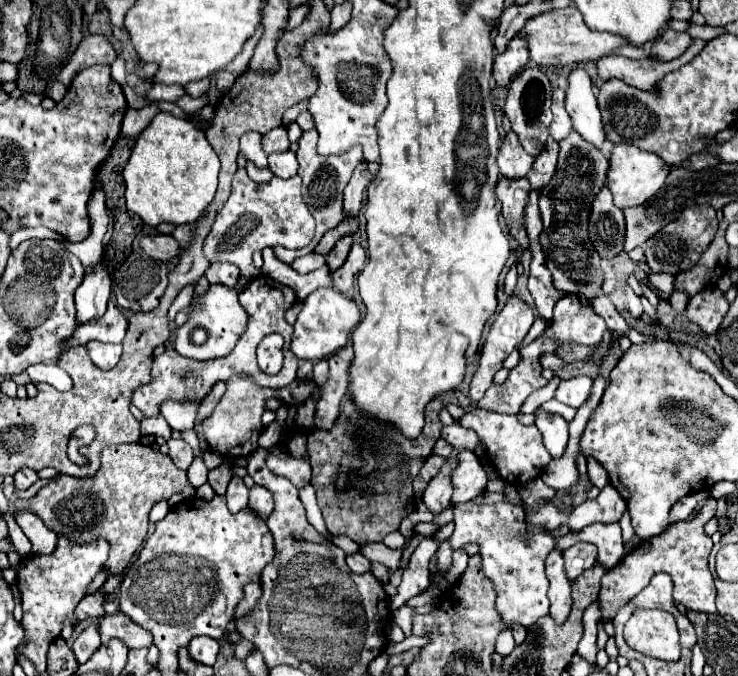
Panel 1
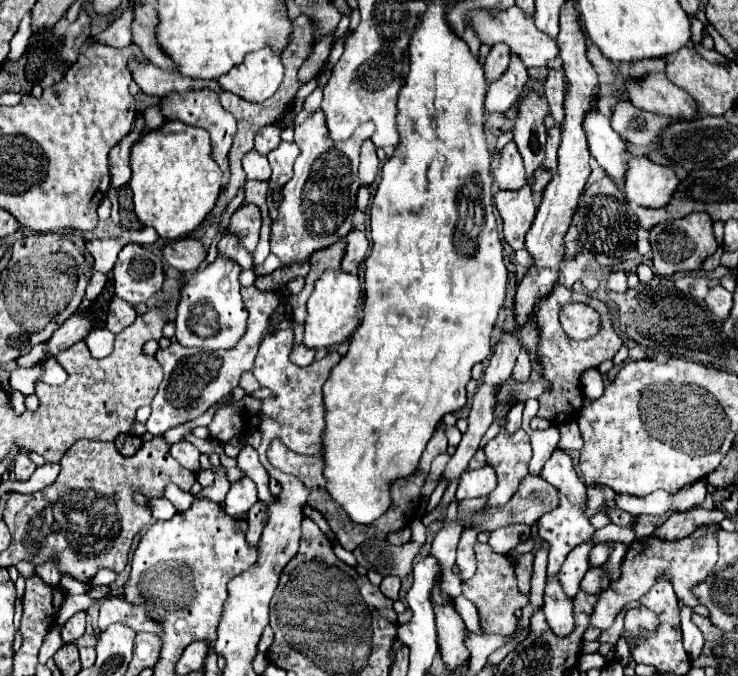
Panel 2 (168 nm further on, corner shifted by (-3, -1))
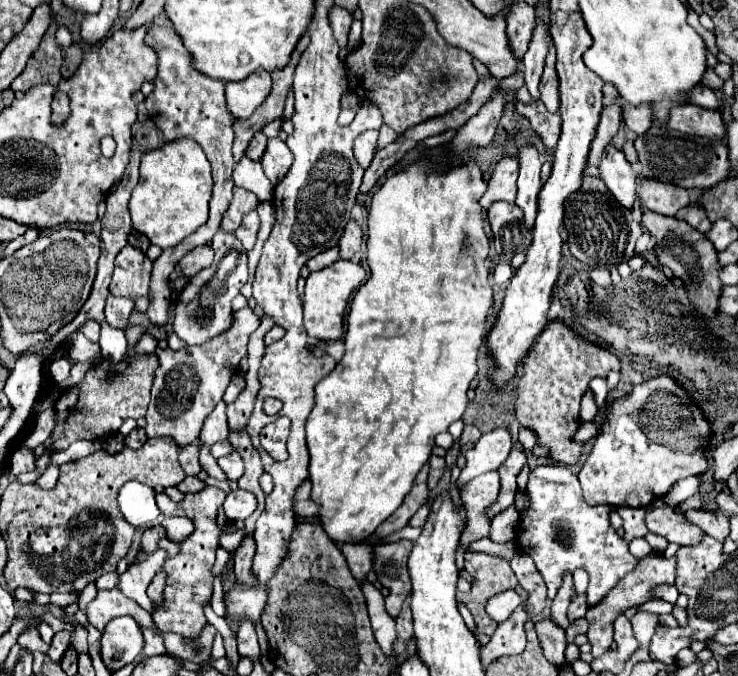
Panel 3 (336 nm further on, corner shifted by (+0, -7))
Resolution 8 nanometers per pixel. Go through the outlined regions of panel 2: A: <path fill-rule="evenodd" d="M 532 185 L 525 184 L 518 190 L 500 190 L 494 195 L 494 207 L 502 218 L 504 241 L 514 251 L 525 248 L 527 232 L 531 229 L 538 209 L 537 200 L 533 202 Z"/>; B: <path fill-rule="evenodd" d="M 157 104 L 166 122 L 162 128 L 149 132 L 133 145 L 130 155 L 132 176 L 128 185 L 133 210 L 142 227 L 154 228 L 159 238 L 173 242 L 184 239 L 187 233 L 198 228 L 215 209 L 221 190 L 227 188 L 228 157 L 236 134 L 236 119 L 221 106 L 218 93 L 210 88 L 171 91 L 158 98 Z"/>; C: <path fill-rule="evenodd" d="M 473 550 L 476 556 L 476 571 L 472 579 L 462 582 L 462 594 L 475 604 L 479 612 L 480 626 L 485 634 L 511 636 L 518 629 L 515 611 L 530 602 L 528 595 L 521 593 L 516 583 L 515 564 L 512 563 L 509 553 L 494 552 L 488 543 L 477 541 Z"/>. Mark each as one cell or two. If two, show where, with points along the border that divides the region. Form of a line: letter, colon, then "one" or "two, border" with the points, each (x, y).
A: one
B: two, border (166, 121), (177, 120), (202, 127), (207, 132), (211, 157), (221, 173), (221, 189)
C: one

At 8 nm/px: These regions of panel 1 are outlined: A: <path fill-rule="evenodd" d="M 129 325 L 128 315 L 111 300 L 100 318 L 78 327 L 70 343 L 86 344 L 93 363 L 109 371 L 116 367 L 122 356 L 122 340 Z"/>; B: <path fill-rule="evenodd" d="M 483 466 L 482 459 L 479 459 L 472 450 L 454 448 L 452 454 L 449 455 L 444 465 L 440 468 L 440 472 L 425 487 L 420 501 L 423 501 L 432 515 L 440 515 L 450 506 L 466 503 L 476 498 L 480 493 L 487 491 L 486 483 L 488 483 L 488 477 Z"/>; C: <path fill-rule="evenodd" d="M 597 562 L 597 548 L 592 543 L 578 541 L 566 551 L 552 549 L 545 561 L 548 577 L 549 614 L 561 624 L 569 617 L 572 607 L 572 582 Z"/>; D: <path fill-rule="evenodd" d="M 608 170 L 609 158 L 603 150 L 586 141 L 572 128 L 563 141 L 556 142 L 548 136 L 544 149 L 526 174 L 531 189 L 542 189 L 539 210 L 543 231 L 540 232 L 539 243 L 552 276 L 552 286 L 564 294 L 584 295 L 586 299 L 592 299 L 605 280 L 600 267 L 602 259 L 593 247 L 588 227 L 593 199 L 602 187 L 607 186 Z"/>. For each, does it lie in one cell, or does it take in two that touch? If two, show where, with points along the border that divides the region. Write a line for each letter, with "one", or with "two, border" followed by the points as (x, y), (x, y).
A: two, border (85, 343), (88, 340), (94, 339), (120, 344)
B: two, border (462, 449), (458, 452), (454, 467), (450, 472), (452, 487), (451, 505)
C: two, border (563, 552), (564, 569), (566, 575), (572, 581)
D: two, border (559, 142), (555, 169), (549, 181), (541, 188)

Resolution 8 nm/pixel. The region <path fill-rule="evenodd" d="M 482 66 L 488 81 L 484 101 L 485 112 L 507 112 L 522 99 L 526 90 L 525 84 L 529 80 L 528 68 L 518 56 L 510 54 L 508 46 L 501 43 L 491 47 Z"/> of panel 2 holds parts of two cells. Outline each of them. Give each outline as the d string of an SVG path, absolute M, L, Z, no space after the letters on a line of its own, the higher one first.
M498 43L491 47L489 55L482 62L488 83L498 80L502 76L502 72L508 68L511 56L509 48L505 44Z
M511 56L508 68L502 72L502 76L488 83L484 101L486 113L505 113L522 99L525 84L529 80L527 70L518 56Z

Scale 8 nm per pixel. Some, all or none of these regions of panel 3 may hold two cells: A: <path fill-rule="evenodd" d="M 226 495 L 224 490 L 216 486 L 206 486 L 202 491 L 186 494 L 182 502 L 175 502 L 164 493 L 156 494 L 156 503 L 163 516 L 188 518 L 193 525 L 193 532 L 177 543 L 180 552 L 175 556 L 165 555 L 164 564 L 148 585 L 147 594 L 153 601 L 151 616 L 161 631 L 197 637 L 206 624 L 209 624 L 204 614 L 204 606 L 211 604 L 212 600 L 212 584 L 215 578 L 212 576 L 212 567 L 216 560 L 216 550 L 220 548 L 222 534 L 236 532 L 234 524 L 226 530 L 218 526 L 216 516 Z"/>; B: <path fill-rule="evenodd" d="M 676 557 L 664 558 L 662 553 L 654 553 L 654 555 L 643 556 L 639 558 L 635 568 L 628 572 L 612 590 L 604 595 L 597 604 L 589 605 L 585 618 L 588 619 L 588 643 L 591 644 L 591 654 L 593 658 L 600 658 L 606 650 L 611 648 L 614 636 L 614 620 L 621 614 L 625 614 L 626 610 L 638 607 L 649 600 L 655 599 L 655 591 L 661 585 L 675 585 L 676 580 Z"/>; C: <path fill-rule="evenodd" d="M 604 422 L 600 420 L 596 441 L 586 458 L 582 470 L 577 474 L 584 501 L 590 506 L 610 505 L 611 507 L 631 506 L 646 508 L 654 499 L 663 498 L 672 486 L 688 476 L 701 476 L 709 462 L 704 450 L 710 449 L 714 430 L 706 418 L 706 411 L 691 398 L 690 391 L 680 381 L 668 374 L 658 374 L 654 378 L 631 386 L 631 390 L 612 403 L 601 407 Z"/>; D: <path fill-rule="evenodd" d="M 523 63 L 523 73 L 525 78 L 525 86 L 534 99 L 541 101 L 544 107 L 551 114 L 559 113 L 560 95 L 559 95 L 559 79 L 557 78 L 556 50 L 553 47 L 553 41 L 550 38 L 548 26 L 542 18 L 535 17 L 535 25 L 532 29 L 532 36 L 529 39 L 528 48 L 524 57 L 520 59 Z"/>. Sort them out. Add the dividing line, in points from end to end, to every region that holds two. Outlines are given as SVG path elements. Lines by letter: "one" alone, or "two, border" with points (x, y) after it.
A: two, border (158, 571), (161, 571), (164, 575), (164, 584), (161, 597), (153, 602)
B: one
C: one
D: two, border (551, 39), (548, 42), (548, 50), (544, 58), (538, 83), (538, 99)

